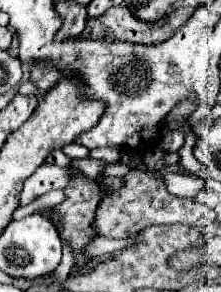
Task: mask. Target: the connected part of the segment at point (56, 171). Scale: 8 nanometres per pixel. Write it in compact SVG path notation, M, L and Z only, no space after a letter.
M44 162L26 182L24 182L24 190L22 190L22 200L20 204L26 206L30 204L34 198L50 192L50 190L64 190L68 186L68 182L74 178L72 168L62 168L62 166L54 166Z

